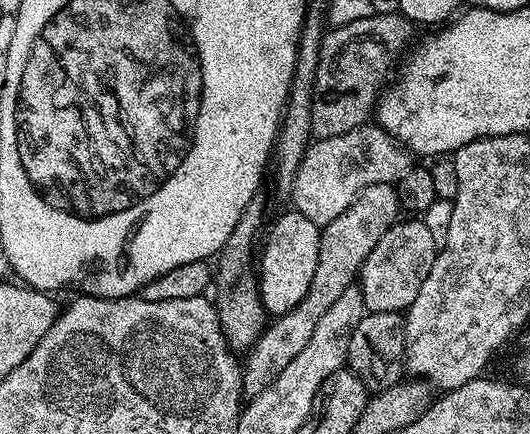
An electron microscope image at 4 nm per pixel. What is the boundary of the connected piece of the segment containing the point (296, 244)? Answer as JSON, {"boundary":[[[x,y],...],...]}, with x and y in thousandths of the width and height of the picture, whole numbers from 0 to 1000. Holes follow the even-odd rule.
{"boundary":[[[543,484],[534,488],[519,507],[511,528],[500,535],[500,551],[492,562],[496,592],[487,592],[485,608],[496,615],[496,645],[489,654],[489,684],[496,698],[496,712],[506,730],[517,733],[553,714],[575,677],[583,677],[583,650],[591,641],[598,615],[598,576],[602,574],[604,518],[583,512],[575,493]],[[504,544],[504,555],[502,553]],[[498,560],[498,562],[496,562]]]}

